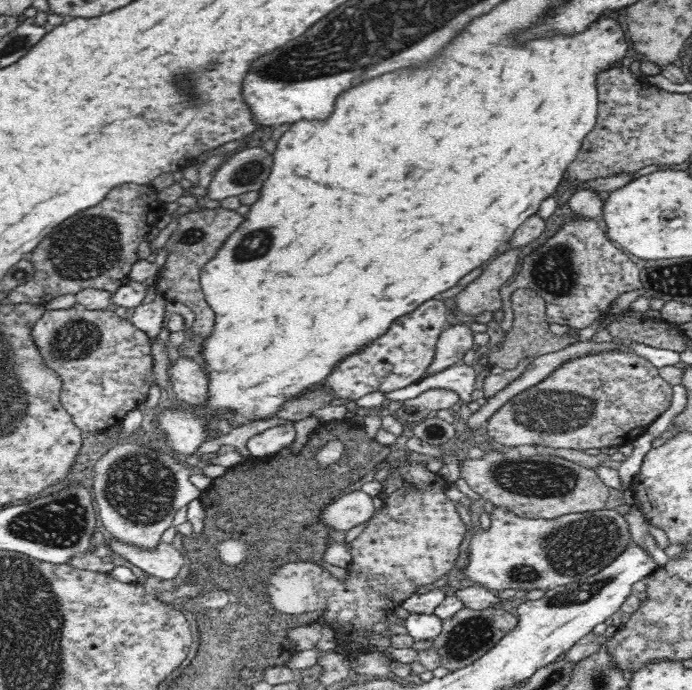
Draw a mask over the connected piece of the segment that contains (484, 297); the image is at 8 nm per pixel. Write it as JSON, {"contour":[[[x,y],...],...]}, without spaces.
{"contour":[[[511,248],[496,255],[484,269],[480,276],[456,294],[456,306],[460,312],[478,316],[482,312],[496,312],[501,309],[503,300],[501,289],[508,278],[511,278],[518,265],[521,248]]]}

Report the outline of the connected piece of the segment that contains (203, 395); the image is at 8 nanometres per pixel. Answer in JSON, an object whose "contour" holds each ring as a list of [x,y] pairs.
{"contour":[[[179,356],[176,362],[169,362],[168,375],[172,382],[172,389],[179,400],[190,406],[202,406],[208,398],[208,378],[198,363],[192,357]]]}

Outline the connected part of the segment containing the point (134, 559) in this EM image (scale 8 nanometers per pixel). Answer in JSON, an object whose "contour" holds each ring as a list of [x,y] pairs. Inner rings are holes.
{"contour":[[[112,538],[108,545],[101,549],[101,553],[116,552],[118,557],[124,558],[149,577],[156,577],[162,580],[173,580],[178,576],[182,568],[184,558],[180,551],[173,547],[173,544],[160,542],[154,550],[143,550],[136,545],[128,545],[120,540]]]}

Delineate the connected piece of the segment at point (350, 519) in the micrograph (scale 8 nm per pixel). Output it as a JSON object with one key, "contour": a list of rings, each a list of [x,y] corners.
{"contour":[[[360,489],[327,505],[321,514],[321,519],[328,529],[348,532],[352,528],[366,523],[374,516],[375,509],[372,496],[368,496],[366,492]]]}

